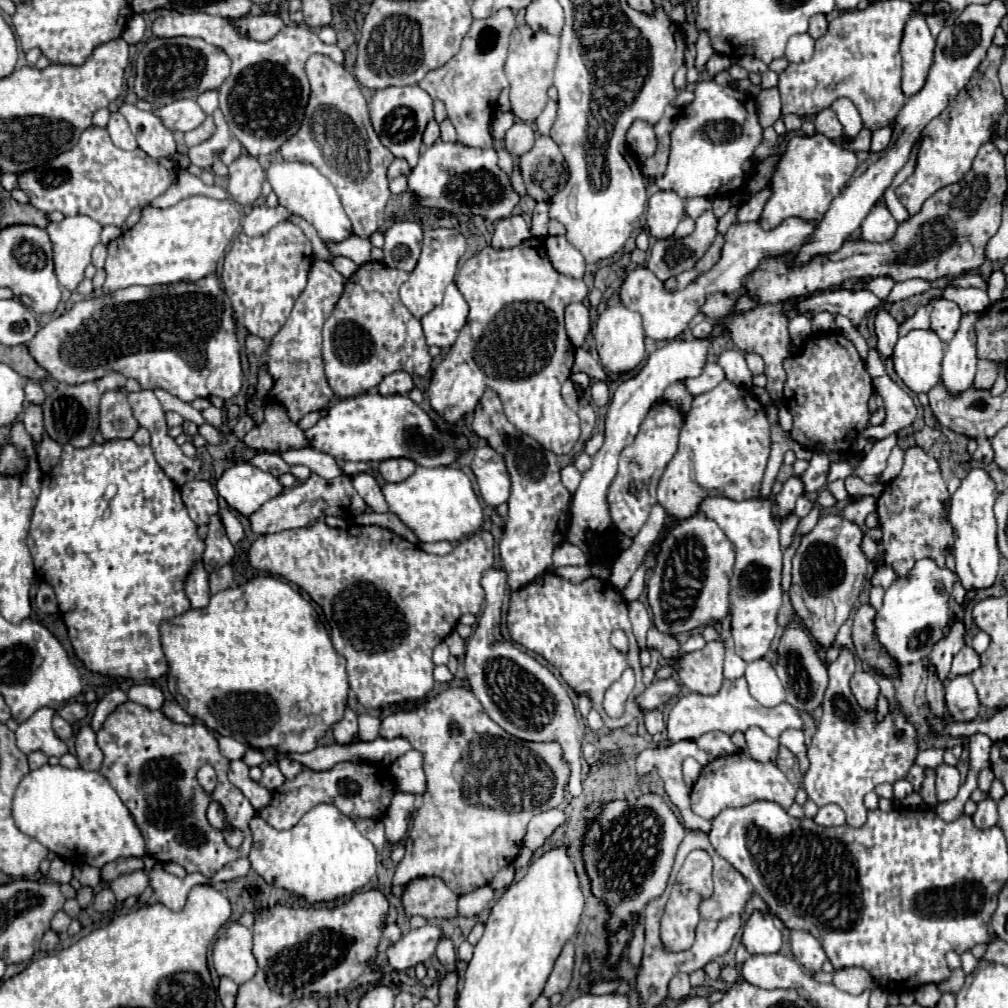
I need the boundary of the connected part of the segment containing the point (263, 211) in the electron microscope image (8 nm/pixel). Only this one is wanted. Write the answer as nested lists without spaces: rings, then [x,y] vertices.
[[[254,205],[246,217],[242,219],[242,231],[248,237],[258,237],[264,235],[266,231],[270,231],[274,225],[278,225],[280,221],[286,221],[290,217],[290,213],[284,207],[258,207]]]

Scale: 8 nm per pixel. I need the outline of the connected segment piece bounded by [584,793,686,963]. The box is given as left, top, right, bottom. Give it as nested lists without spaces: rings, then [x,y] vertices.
[[[654,793],[638,797],[632,805],[628,805],[626,801],[608,803],[600,819],[590,827],[584,843],[584,861],[586,871],[592,879],[592,893],[602,899],[612,911],[612,919],[608,921],[608,927],[612,931],[612,963],[620,957],[620,951],[630,941],[630,933],[624,923],[640,919],[646,903],[662,895],[684,833],[686,829],[682,827],[682,823],[662,801],[662,797]]]

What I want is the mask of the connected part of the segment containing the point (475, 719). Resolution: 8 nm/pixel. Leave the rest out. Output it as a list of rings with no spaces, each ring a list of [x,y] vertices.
[[[448,687],[432,699],[420,701],[412,707],[400,707],[382,719],[380,737],[404,737],[416,751],[424,755],[426,791],[422,807],[412,819],[412,829],[406,841],[406,853],[398,863],[394,875],[394,895],[400,895],[404,885],[416,877],[436,875],[456,891],[466,895],[476,887],[488,885],[498,869],[510,865],[524,839],[524,831],[532,815],[554,809],[564,801],[564,783],[568,779],[568,765],[562,761],[558,743],[528,743],[512,737],[496,725],[476,695],[468,687]]]

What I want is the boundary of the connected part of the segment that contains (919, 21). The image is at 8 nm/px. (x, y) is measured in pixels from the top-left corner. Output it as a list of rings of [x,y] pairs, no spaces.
[[[912,15],[904,29],[902,39],[902,79],[901,87],[906,97],[916,95],[928,77],[934,63],[936,41],[930,35],[926,21],[920,15]]]

